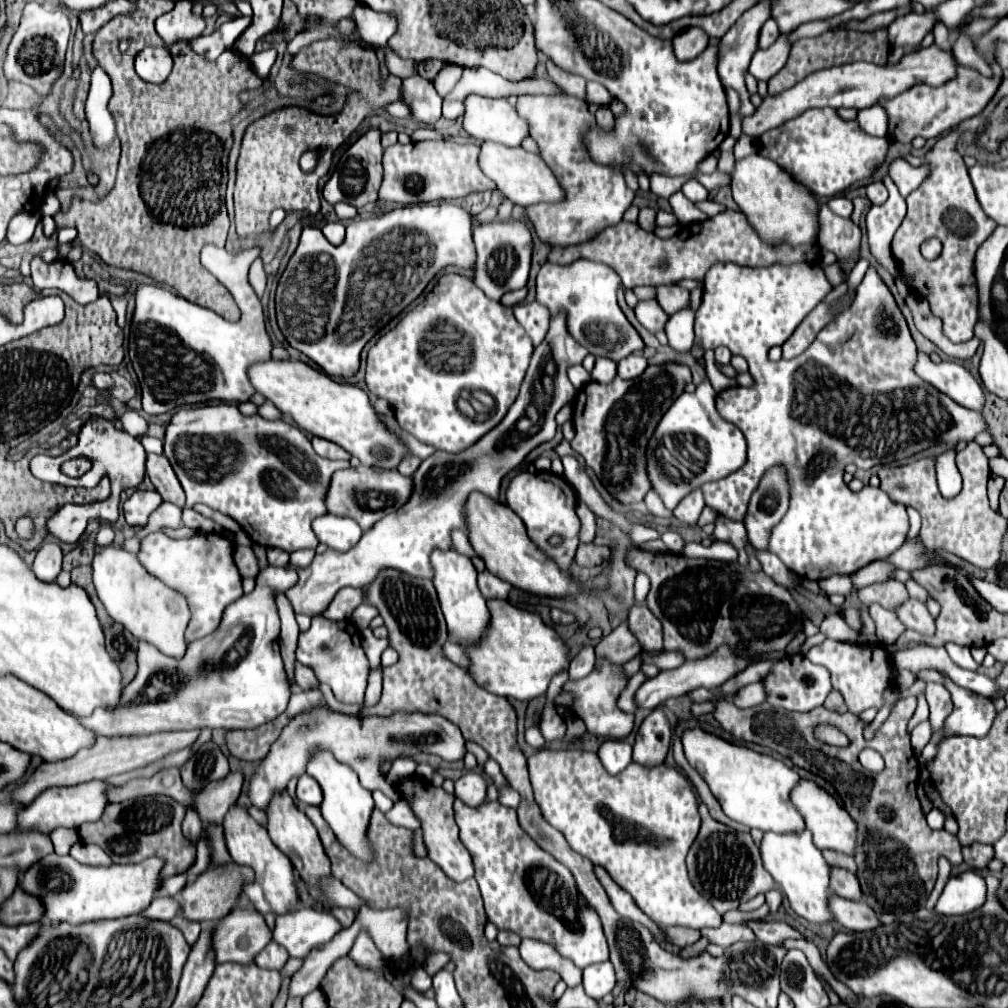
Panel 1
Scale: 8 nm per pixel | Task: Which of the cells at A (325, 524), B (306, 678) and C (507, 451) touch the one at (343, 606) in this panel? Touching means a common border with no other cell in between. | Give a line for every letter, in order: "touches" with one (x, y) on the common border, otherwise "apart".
A: apart
B: apart
C: touches (339, 590)

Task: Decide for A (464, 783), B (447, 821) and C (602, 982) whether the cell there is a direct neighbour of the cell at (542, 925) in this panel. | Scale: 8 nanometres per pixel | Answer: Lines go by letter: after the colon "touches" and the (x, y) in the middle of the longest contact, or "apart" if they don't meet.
A: touches (472, 806)
B: touches (466, 848)
C: touches (595, 963)

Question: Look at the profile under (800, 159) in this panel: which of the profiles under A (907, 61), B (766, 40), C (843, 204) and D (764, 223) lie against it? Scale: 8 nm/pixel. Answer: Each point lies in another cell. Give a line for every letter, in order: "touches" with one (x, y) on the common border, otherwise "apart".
A: touches (795, 117)
B: apart
C: touches (834, 196)
D: touches (790, 175)

